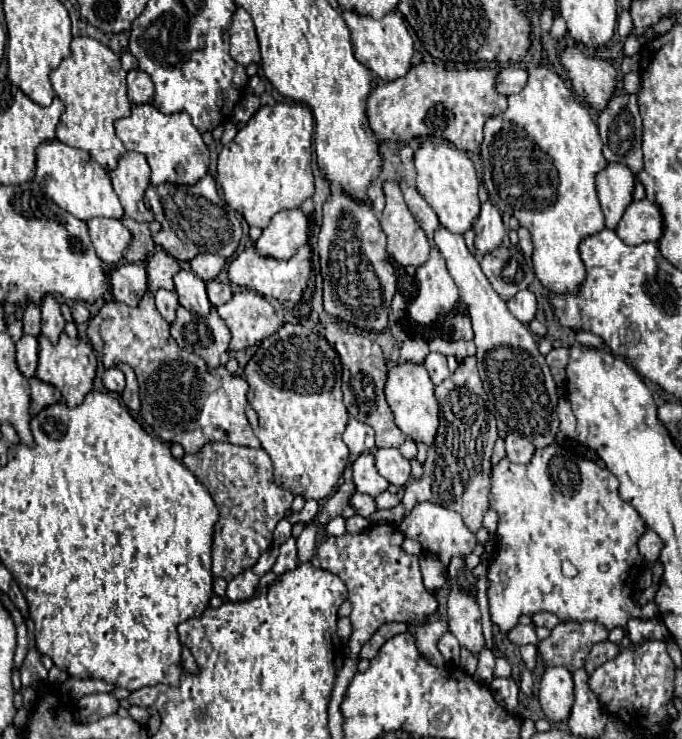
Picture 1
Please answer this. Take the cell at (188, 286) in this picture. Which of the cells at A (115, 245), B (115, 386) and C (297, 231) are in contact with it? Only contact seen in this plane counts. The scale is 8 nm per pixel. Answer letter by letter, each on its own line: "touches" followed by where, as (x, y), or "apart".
A: apart
B: apart
C: apart

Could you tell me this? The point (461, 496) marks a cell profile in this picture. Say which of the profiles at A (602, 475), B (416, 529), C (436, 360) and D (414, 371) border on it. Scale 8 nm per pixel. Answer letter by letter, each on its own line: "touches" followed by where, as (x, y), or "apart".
A: touches (490, 489)
B: touches (445, 507)
C: touches (444, 380)
D: touches (439, 416)

